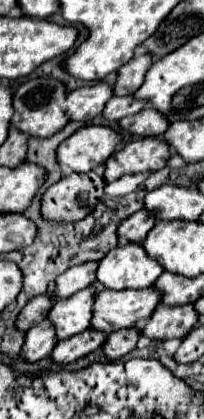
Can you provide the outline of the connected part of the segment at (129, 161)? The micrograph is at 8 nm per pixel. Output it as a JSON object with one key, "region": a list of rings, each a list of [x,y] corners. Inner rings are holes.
{"region":[[[137,138],[125,144],[123,150],[111,154],[105,162],[103,180],[113,182],[125,174],[137,172],[155,172],[167,166],[171,152],[167,142],[159,138]]]}

